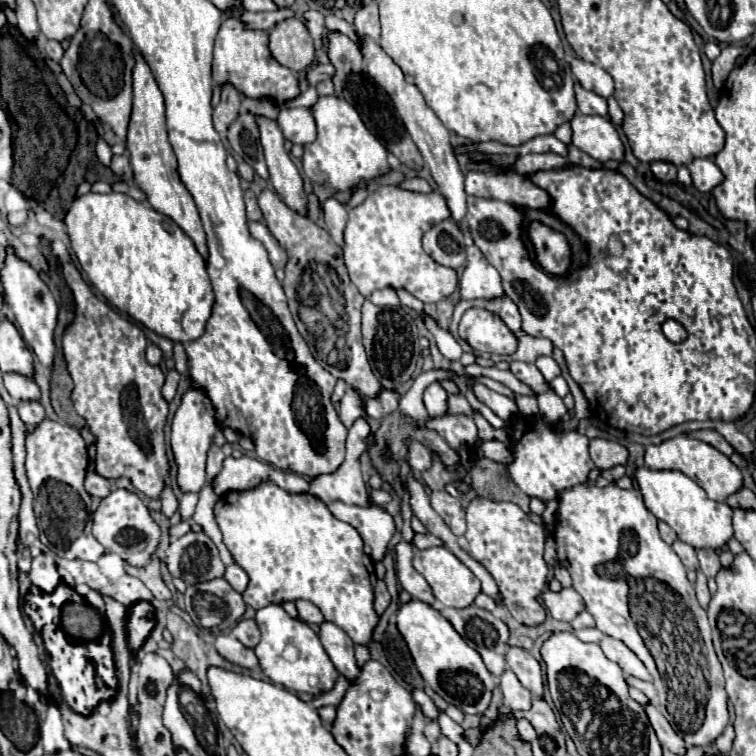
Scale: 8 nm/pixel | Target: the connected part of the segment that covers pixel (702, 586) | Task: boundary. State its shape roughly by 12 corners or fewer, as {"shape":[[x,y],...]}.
{"shape":[[698,571],[696,597],[704,609],[710,603],[706,577]]}

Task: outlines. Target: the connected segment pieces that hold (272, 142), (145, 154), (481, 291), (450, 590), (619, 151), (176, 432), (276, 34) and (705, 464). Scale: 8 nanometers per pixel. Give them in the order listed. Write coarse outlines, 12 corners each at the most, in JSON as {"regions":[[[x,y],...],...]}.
{"regions":[[[256,117],[270,181],[306,215],[302,179],[276,121]],[[134,51],[126,147],[138,187],[208,261],[198,209],[178,175],[162,91]],[[476,245],[468,247],[460,295],[500,299],[500,275]],[[446,547],[414,553],[444,607],[470,607],[480,581]],[[576,113],[572,145],[598,161],[622,159],[616,127],[600,115]],[[188,387],[172,419],[180,489],[198,493],[218,431],[204,389]],[[300,19],[270,31],[272,57],[304,71],[314,43]],[[686,433],[646,447],[646,467],[686,473],[714,501],[742,487],[724,453]]]}

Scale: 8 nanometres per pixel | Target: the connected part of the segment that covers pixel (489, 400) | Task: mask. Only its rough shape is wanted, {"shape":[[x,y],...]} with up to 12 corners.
{"shape":[[482,383],[470,385],[472,393],[498,417],[510,421],[516,403]]}

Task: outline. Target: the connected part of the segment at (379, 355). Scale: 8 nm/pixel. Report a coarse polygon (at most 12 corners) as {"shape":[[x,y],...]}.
{"shape":[[366,299],[362,335],[384,389],[412,379],[422,349],[404,307]]}

